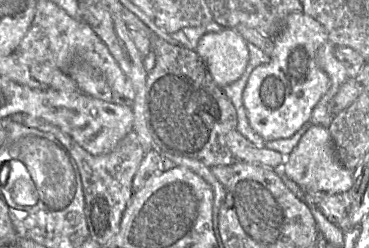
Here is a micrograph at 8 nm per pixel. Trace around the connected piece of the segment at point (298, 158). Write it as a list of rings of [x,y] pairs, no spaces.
[[[312,125],[303,134],[294,150],[284,159],[281,169],[303,190],[342,194],[353,186],[353,172],[339,161],[329,130],[323,126]]]

